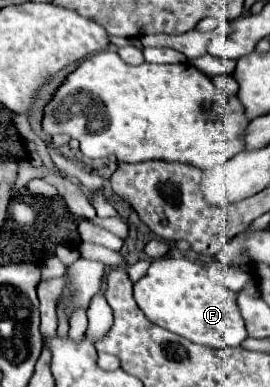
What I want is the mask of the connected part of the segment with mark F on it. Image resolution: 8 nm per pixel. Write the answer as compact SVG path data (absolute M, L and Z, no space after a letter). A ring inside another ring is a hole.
M158 258L144 278L134 284L134 298L140 310L158 326L180 334L208 348L240 346L246 340L246 326L236 304L236 292L214 284L206 270L186 258Z

